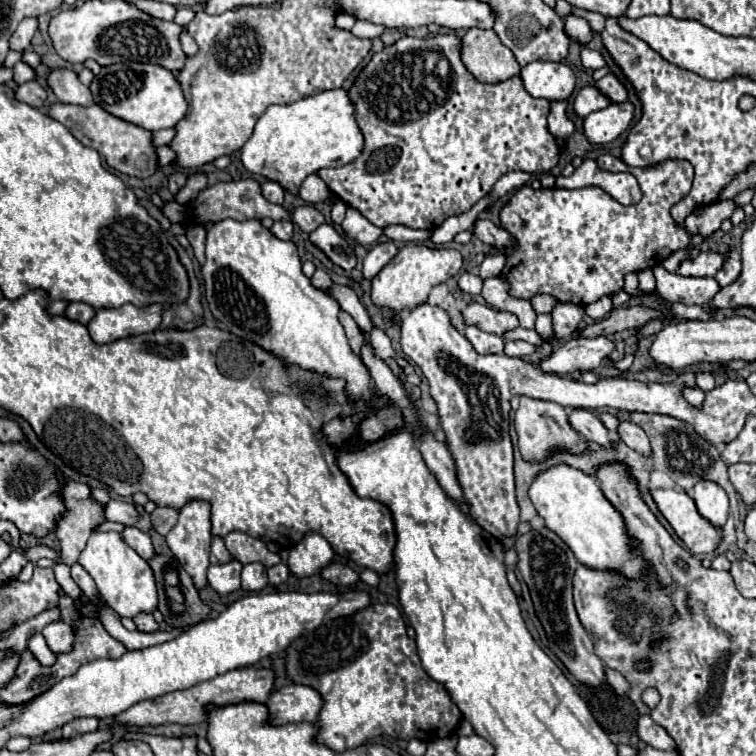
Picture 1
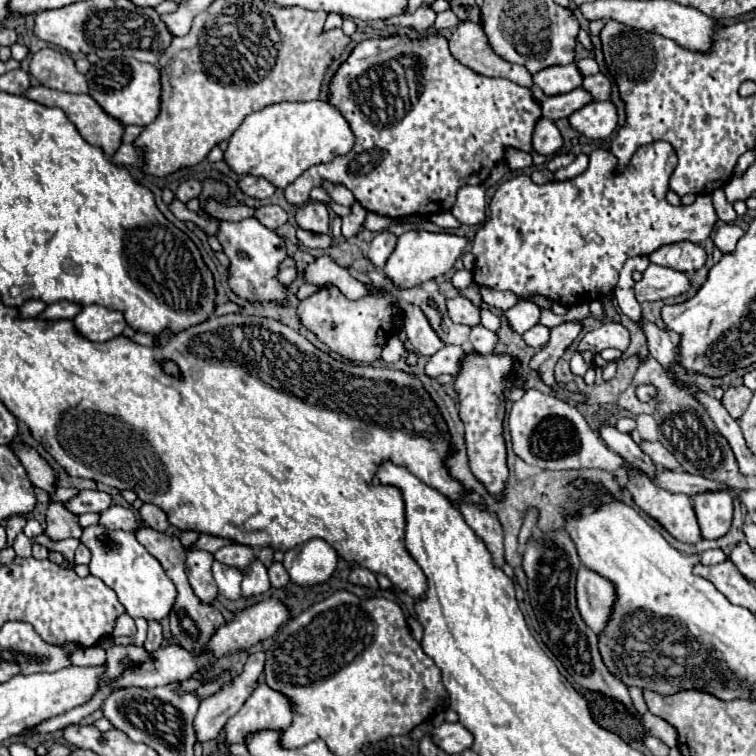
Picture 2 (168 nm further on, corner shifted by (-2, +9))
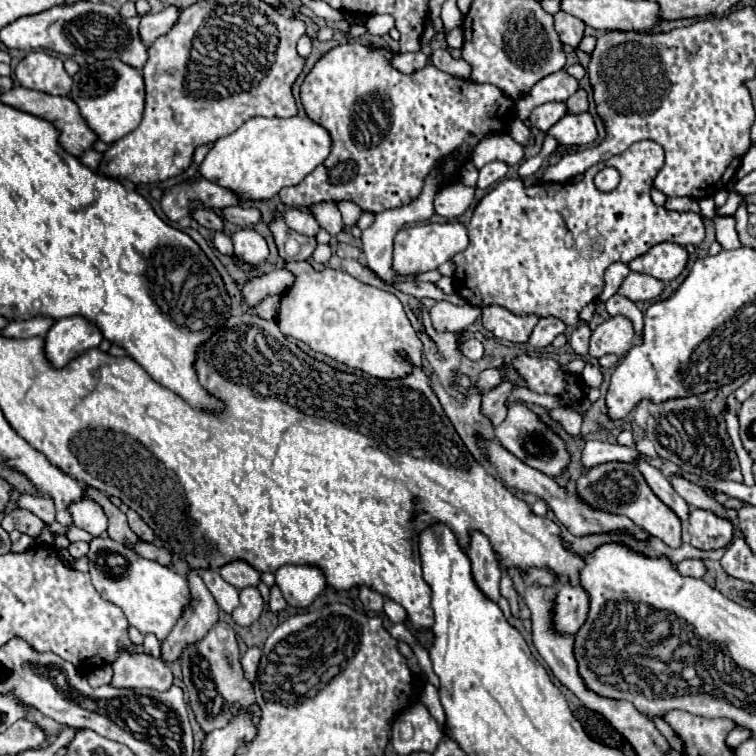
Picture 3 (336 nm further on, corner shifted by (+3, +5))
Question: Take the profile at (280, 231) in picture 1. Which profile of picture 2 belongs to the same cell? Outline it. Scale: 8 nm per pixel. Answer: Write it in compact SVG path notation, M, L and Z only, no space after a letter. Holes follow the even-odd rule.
M259 206L253 214L263 226L267 226L269 230L279 228L281 224L287 222L287 214L281 206Z

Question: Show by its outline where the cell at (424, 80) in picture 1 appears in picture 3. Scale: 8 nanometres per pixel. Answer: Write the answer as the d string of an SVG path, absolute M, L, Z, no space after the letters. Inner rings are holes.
M346 42L346 44L340 44L336 48L332 48L324 58L320 58L316 62L316 66L310 70L310 74L304 78L304 84L300 88L300 98L302 98L302 104L306 108L306 114L322 124L330 136L332 136L332 152L330 156L314 170L310 172L300 184L296 186L290 186L290 188L282 188L280 190L280 200L282 204L290 206L290 208L310 208L314 204L320 204L320 202L340 202L340 200L350 200L350 202L356 202L364 212L382 212L382 210L390 210L390 208L400 208L400 206L406 206L410 204L414 198L420 196L422 192L422 186L424 186L424 180L426 176L432 172L432 170L438 170L444 166L444 160L452 158L456 154L456 166L458 168L464 168L464 164L470 160L470 154L474 150L474 146L486 138L486 136L492 136L492 134L508 134L508 128L510 128L510 122L514 120L516 116L516 106L514 106L514 100L504 96L504 92L500 92L500 88L492 86L492 84L476 84L472 80L464 80L464 78L456 78L456 76L450 76L446 72L440 72L434 64L426 64L424 68L412 72L412 74L402 74L400 70L396 70L392 66L392 56L394 52L386 50L386 48L374 48L374 46L366 46L366 44L360 44L360 42Z

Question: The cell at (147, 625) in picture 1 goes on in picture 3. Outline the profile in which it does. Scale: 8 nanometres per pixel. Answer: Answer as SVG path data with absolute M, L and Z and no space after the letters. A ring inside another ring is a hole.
M148 634L148 636L144 638L144 652L160 658L160 642L158 642L158 638L156 638L154 634Z

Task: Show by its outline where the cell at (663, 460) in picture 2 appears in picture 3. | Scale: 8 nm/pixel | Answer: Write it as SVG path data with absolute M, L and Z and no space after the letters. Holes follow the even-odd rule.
M670 476L670 484L672 488L690 504L696 508L704 508L704 510L712 510L718 516L724 516L728 520L736 518L736 510L726 510L724 506L720 506L714 498L710 498L708 494L704 494L704 490L698 484L692 484L690 480L684 480L684 476Z

